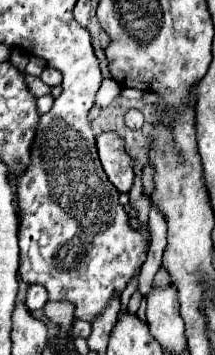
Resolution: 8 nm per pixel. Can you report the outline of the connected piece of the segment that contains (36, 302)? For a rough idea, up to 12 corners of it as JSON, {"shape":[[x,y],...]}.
{"shape":[[31,284],[25,300],[29,310],[47,304],[45,288]]}

